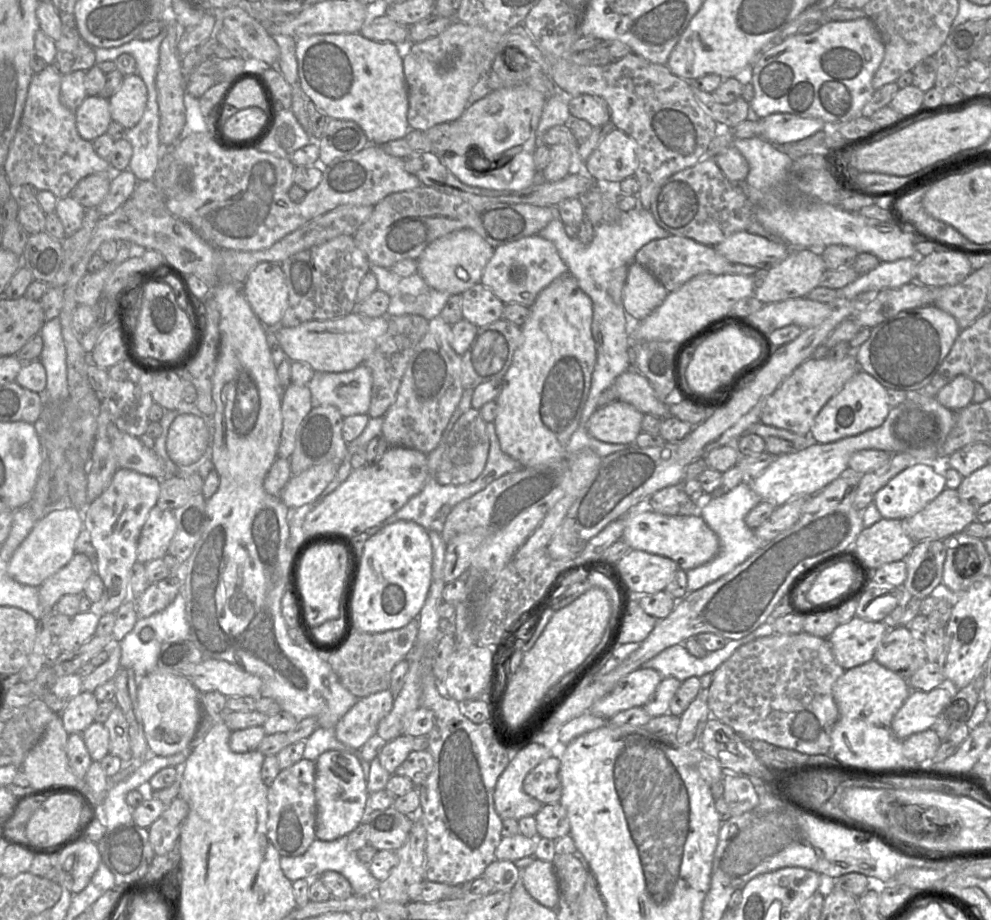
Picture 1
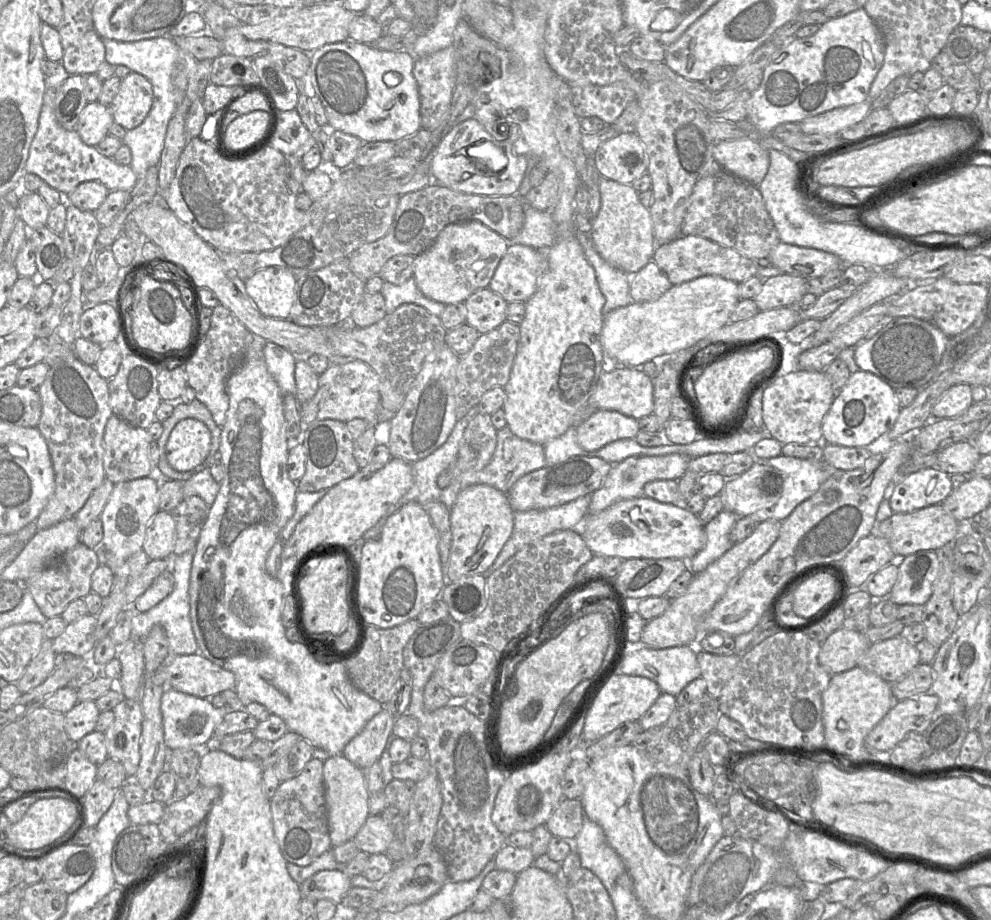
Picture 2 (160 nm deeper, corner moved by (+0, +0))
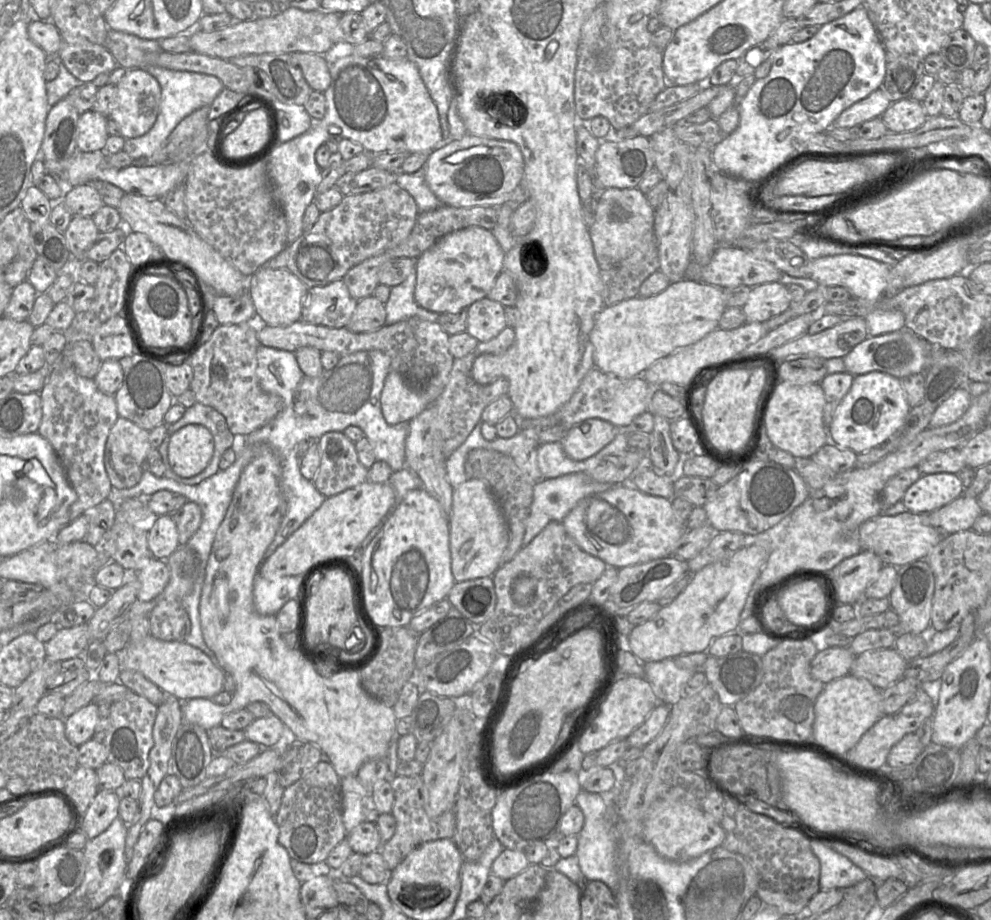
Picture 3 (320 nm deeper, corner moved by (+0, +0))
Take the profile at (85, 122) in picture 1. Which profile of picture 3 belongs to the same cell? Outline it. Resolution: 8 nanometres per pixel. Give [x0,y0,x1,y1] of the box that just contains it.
[77,110,108,152]

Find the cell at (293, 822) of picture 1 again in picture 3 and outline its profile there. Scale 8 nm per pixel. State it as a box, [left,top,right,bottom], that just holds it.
[274,762,347,864]

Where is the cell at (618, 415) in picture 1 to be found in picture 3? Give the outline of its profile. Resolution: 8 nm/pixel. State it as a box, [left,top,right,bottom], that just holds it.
[561,418,620,461]

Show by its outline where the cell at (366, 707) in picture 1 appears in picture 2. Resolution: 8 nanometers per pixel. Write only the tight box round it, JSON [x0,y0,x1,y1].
[342,705,394,769]

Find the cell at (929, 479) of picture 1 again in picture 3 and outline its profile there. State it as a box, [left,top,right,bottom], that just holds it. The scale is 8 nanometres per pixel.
[902,474,964,514]

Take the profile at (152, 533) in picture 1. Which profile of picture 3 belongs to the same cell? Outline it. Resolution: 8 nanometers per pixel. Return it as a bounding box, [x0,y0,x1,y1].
[147,514,178,560]

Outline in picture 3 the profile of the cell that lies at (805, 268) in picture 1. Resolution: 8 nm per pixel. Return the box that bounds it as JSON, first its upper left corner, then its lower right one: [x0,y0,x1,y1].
[742,281,790,322]

